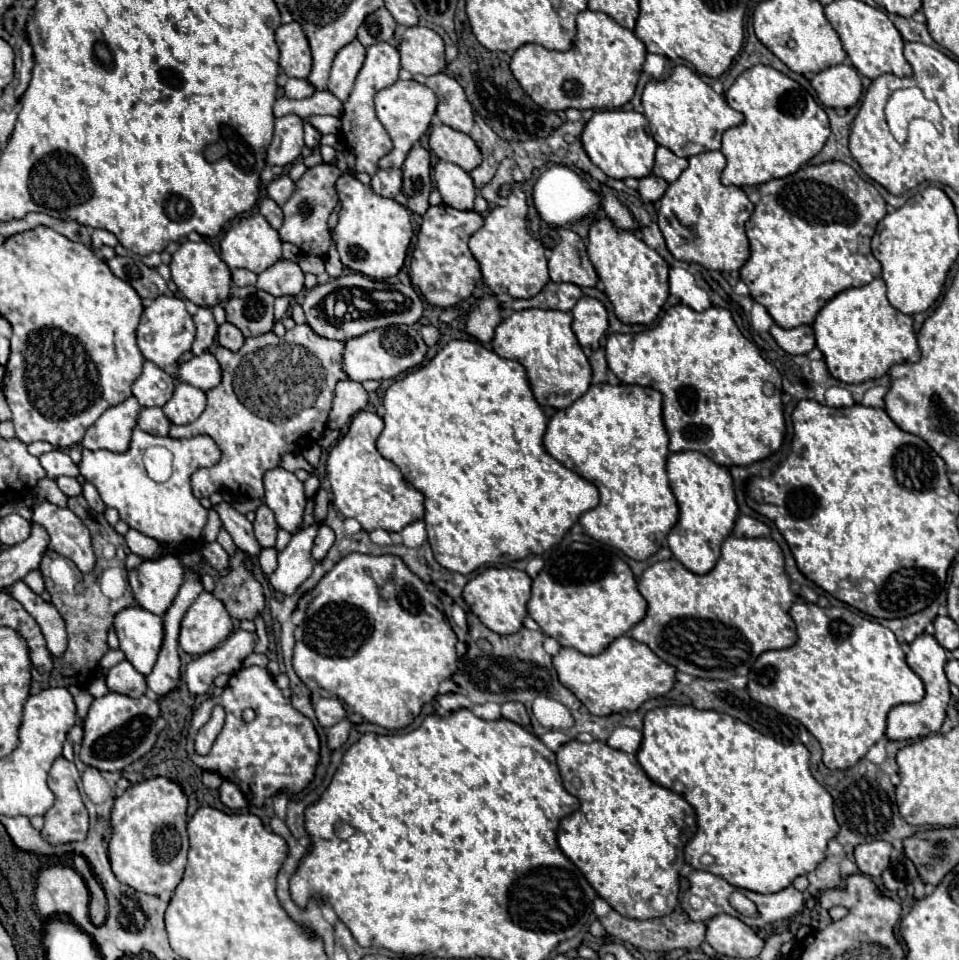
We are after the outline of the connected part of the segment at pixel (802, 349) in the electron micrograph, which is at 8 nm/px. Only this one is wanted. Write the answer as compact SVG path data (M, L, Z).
M773 326L769 332L777 340L777 344L789 354L809 354L815 348L815 334L811 326L797 326L791 330Z

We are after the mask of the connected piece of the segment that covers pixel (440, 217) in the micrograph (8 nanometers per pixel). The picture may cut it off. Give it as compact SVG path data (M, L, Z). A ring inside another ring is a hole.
M445 204L429 206L419 228L411 260L411 282L421 290L429 304L447 308L473 294L475 284L481 280L481 266L471 254L467 242L477 230L481 230L481 226L483 216L473 210L455 210Z

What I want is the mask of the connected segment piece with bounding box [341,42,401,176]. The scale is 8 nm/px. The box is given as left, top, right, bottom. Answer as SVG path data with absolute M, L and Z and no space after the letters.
M379 42L379 44L369 46L365 64L363 64L363 68L357 74L357 80L355 80L355 88L353 88L351 96L343 102L341 138L355 152L355 170L357 172L367 172L369 176L373 176L377 172L379 158L389 154L389 150L393 148L389 134L385 132L383 124L375 116L373 98L375 98L375 92L391 86L399 78L399 70L401 70L401 60L399 60L399 52L397 52L395 46L391 46L387 42Z

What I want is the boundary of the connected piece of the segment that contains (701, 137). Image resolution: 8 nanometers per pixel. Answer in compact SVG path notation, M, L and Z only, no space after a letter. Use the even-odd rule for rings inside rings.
M675 66L673 74L667 80L651 80L643 90L643 108L655 142L681 158L719 150L723 132L743 124L745 120L741 112L733 110L727 104L723 94L717 94L687 66Z

